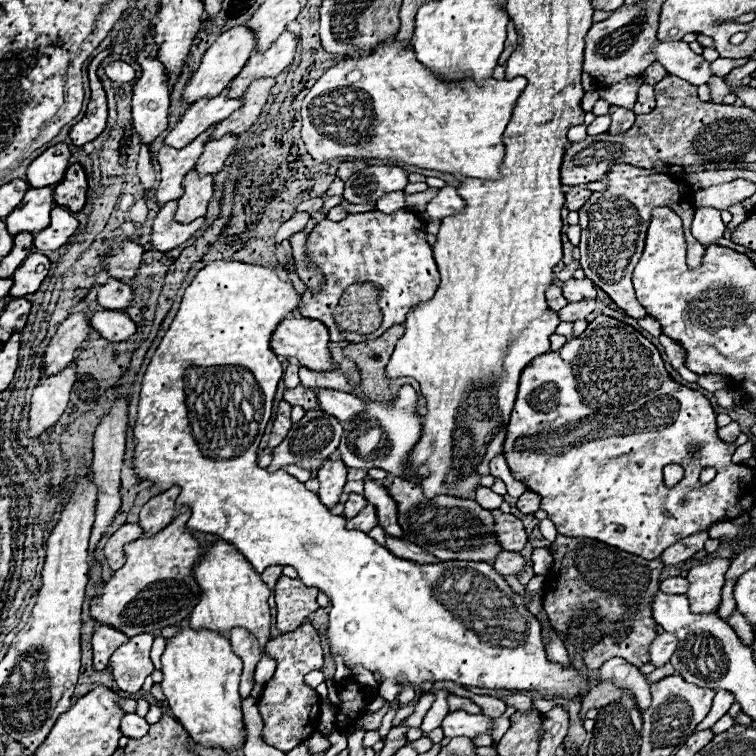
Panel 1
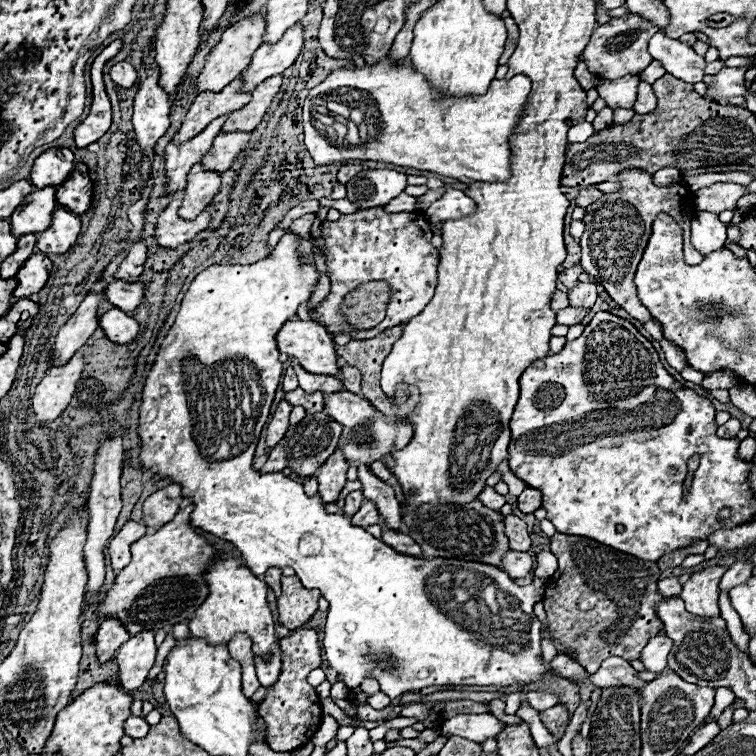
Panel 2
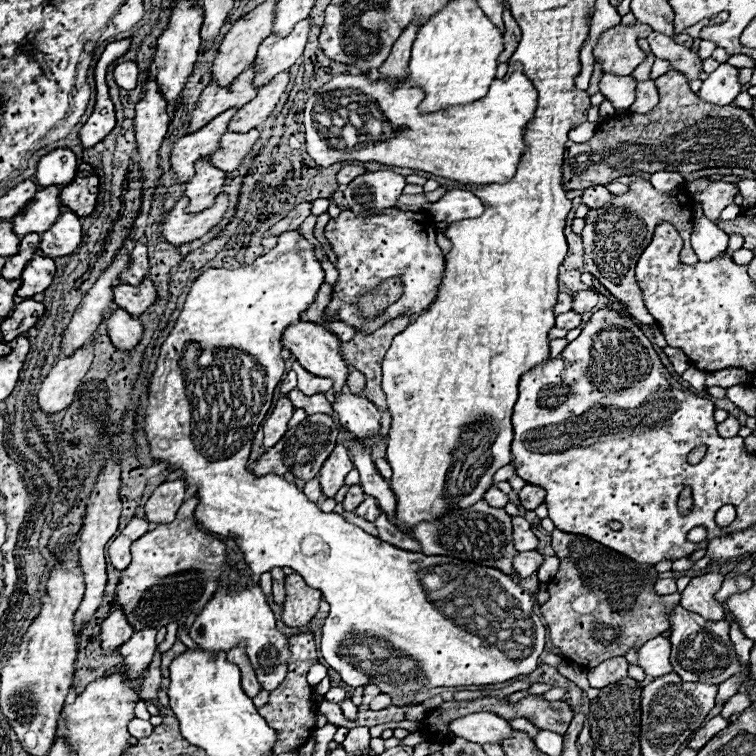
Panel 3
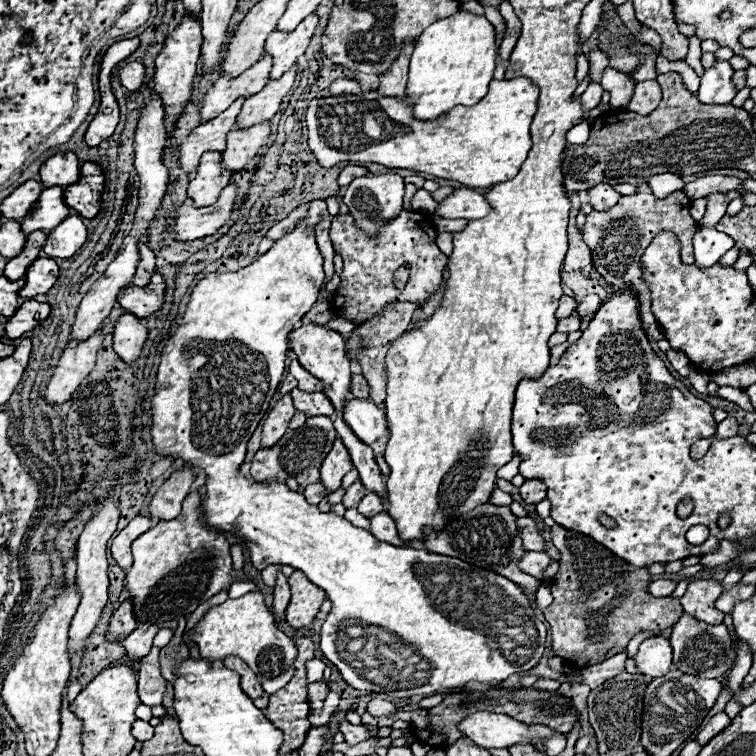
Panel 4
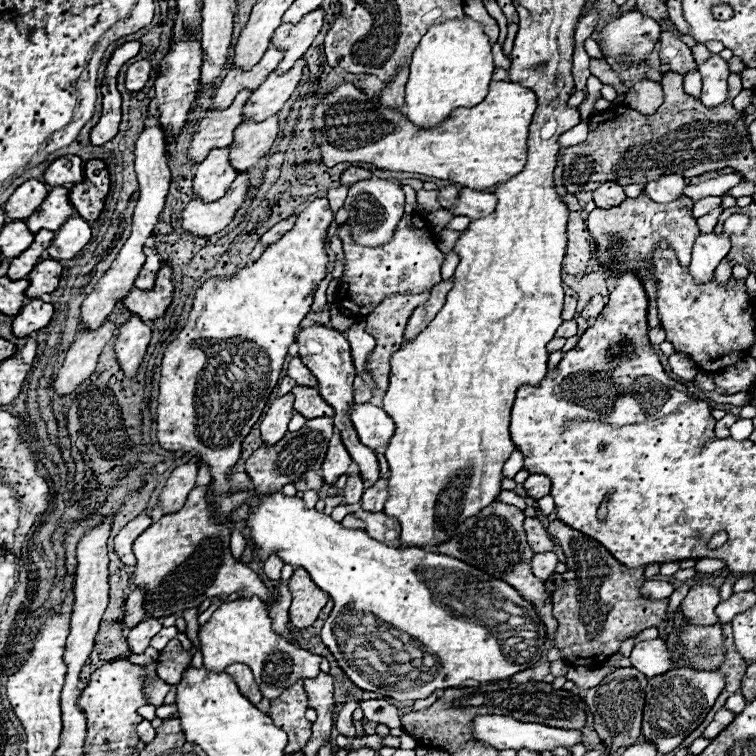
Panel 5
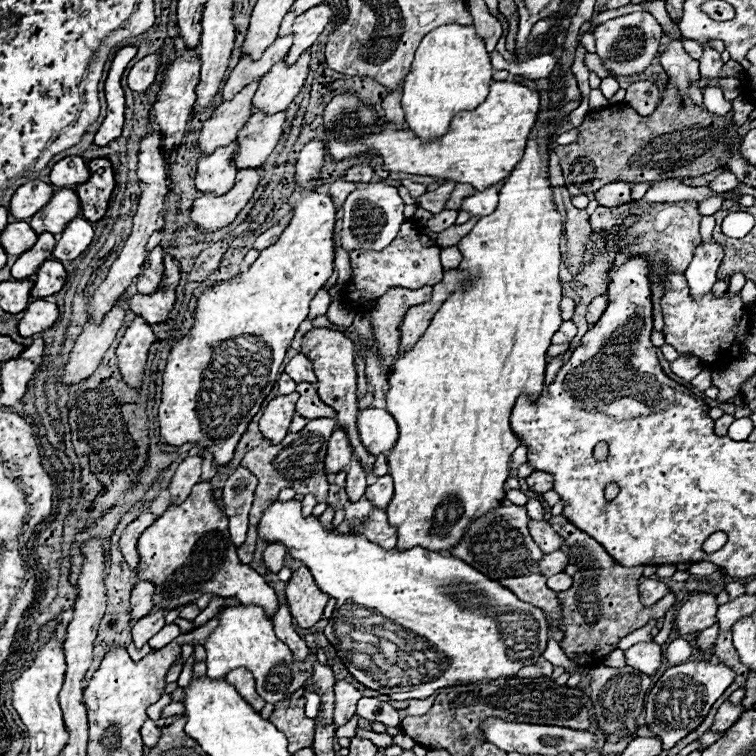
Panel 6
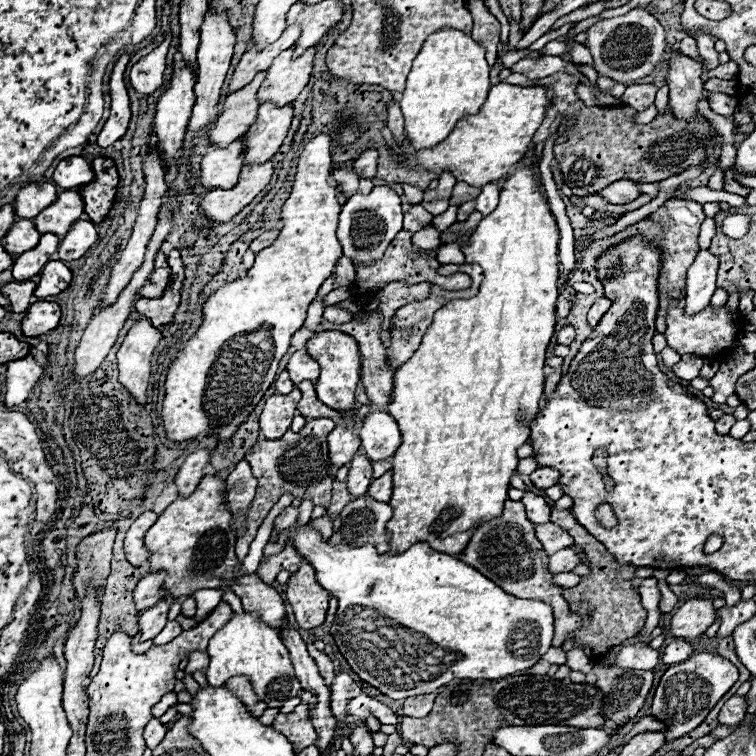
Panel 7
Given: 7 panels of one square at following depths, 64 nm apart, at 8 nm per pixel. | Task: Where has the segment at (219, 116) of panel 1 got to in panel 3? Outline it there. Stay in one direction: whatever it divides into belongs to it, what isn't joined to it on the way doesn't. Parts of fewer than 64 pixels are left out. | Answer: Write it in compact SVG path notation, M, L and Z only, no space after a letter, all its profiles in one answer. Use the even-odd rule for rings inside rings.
M252 66L252 68L244 70L228 86L220 86L216 82L212 82L208 88L204 88L200 100L196 102L196 110L192 112L188 132L202 128L204 124L208 124L208 120L216 118L220 112L224 112L232 106L244 106L248 100L252 100L252 96L256 96L256 92L258 92L258 88L254 86L254 78L256 78L256 68Z

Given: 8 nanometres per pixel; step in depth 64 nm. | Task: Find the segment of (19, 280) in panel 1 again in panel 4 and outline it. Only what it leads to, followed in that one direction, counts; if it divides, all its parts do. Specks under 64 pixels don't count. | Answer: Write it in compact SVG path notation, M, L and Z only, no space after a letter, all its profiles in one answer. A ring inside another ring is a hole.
M38 258L26 272L26 286L20 290L22 298L46 294L58 280L58 264L52 258Z

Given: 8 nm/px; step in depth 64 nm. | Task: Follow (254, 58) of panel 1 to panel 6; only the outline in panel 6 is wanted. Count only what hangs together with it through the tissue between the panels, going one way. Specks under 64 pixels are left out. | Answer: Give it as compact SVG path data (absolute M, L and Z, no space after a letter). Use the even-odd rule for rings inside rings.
M318 4L314 8L308 8L306 12L294 16L288 12L282 20L280 36L282 34L294 34L294 44L288 52L286 62L294 64L302 52L306 52L322 34L322 30L328 26L328 22L334 18L334 10L330 4Z

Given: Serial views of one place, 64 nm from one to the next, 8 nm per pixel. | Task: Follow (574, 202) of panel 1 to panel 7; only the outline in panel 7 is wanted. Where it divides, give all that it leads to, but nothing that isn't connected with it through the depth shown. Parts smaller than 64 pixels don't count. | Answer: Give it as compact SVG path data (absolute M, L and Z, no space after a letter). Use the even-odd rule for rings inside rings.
M618 180L612 182L608 188L598 192L604 200L608 200L610 204L628 204L632 200L636 200L638 196L642 196L640 192L640 182L636 180Z

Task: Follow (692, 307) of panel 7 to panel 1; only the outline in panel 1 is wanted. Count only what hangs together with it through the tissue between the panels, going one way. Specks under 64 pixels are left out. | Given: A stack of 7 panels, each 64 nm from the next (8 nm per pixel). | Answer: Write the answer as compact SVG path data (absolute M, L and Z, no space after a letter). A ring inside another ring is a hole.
M696 208L692 220L692 234L702 246L714 246L718 238L724 238L726 224L720 220L720 212L714 208Z

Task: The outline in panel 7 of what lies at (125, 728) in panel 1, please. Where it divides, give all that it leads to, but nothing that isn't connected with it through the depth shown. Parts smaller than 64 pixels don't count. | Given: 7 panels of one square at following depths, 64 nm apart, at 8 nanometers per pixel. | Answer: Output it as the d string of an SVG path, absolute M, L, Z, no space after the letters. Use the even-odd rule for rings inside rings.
M152 718L152 720L148 722L146 730L144 730L146 746L148 746L150 750L154 750L154 748L164 740L166 732L168 732L168 726L166 726L166 724L162 724L162 722L160 722L160 718Z

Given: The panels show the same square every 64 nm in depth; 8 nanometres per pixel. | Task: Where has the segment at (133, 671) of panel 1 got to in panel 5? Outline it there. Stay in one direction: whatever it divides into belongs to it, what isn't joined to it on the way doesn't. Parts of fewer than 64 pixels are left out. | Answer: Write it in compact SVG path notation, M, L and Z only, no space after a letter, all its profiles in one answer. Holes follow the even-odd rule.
M150 618L150 620L142 620L138 626L134 626L126 640L128 640L128 646L132 652L136 654L142 654L148 646L150 646L150 640L154 634L158 634L162 628L162 622L156 620L156 618Z

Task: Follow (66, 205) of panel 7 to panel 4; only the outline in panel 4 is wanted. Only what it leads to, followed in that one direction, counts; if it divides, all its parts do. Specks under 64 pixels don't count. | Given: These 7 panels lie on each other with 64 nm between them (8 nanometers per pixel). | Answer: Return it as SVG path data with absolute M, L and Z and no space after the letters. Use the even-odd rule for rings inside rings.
M52 186L52 188L44 188L44 192L40 194L40 200L32 208L32 212L28 212L28 216L20 220L20 224L28 234L40 228L48 232L56 228L56 224L60 224L68 214L70 214L70 208L64 204L64 188Z

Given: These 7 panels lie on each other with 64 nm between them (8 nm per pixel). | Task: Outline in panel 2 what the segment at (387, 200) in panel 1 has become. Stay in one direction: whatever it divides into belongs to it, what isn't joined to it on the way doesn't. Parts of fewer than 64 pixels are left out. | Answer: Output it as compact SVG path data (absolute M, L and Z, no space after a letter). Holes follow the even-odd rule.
M402 192L400 196L396 196L396 200L390 200L390 204L386 204L384 210L388 210L388 212L414 212L414 210L418 210L418 200L414 196L408 196Z

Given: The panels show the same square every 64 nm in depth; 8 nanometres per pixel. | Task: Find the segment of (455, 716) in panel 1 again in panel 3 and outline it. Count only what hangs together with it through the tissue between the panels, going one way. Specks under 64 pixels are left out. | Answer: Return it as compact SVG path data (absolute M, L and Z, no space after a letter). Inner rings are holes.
M474 712L468 716L462 716L450 724L452 732L456 736L462 736L476 744L502 744L504 740L512 738L516 732L510 722L502 716L496 716L492 712Z

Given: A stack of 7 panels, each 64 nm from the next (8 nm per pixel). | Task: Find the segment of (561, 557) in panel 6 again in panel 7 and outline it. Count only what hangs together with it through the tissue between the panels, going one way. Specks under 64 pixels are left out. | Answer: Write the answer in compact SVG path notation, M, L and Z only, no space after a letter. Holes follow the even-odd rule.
M564 548L552 556L548 556L548 564L550 564L550 572L572 572L576 566L584 564L584 554L580 554L574 548Z

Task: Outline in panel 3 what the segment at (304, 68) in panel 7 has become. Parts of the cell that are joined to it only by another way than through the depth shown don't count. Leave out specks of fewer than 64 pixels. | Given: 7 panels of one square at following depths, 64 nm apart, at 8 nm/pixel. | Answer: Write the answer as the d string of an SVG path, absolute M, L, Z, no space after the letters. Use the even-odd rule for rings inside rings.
M282 72L280 76L276 76L272 82L264 84L258 92L258 96L254 100L250 100L248 104L244 104L236 116L232 116L228 130L230 132L248 132L256 126L260 126L276 108L280 96L286 92L286 86L290 84L290 74Z

